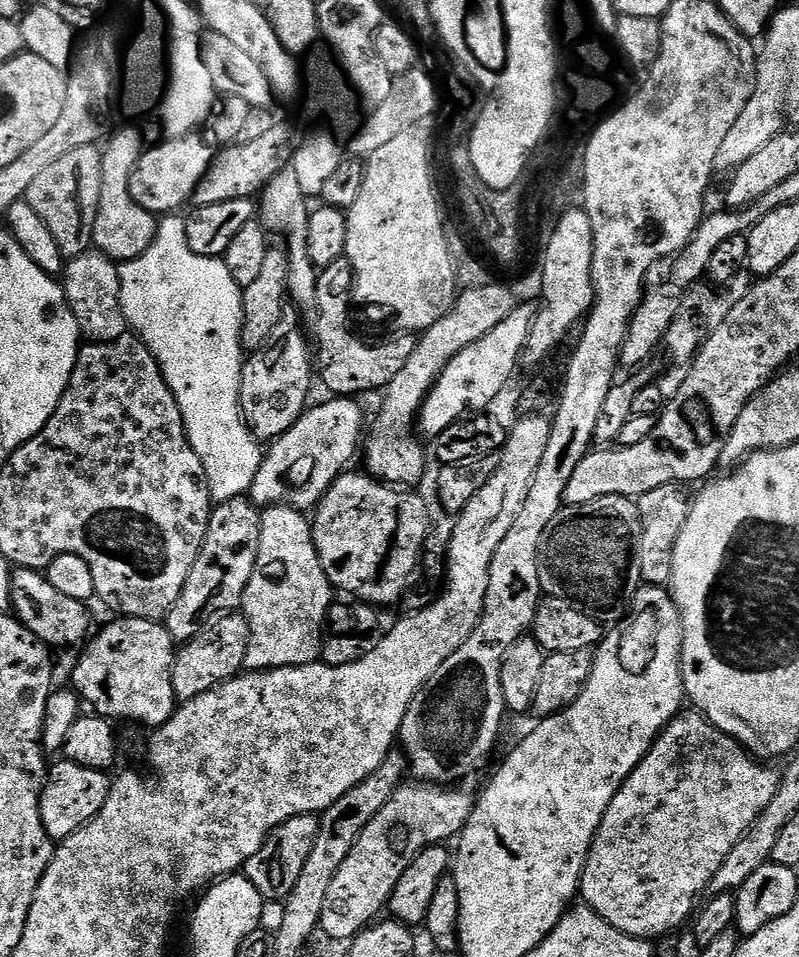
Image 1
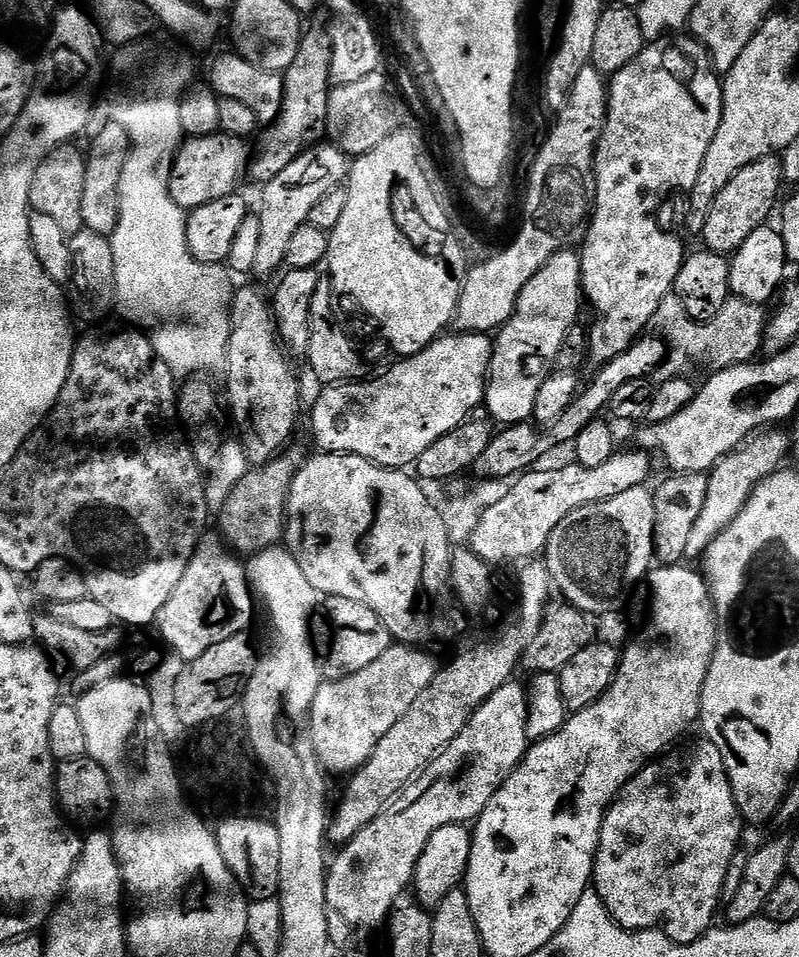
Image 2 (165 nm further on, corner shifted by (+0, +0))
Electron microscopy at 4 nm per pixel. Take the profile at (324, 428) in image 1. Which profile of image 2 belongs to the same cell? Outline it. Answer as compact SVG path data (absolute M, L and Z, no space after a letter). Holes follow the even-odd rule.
M290 452L277 456L267 466L248 471L242 478L242 482L234 486L230 498L226 498L226 502L218 509L219 535L237 553L255 554L281 543L286 523L288 491L292 485L292 479L296 477L296 470L302 463L302 456L296 452Z

